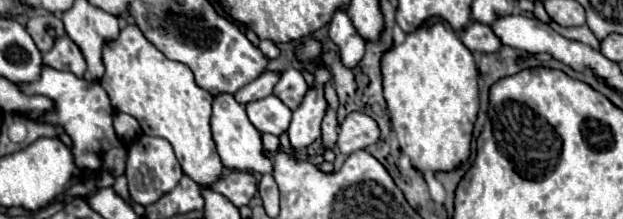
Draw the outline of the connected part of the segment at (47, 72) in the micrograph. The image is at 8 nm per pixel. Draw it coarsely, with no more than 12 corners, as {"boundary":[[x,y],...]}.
{"boundary":[[42,67],[26,95],[56,109],[80,169],[124,173],[126,147],[100,83]]}

